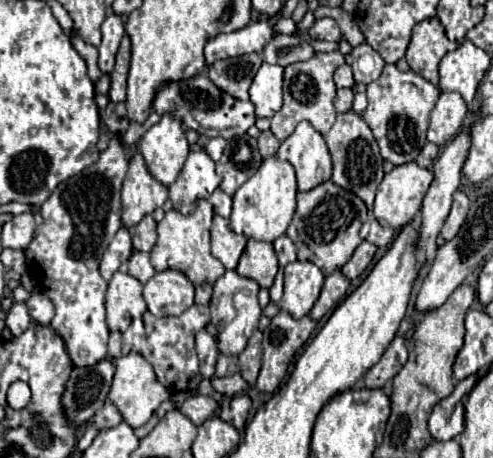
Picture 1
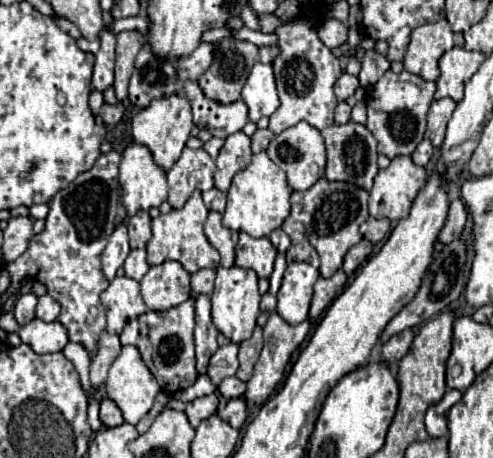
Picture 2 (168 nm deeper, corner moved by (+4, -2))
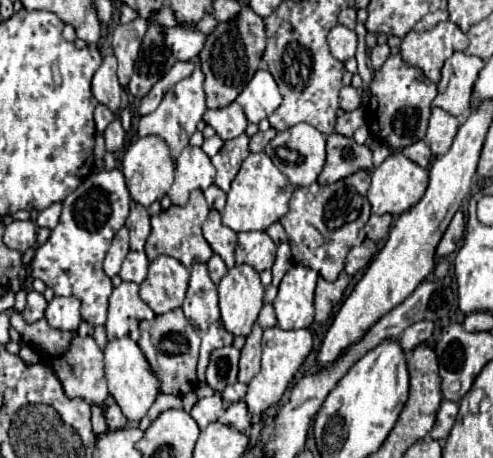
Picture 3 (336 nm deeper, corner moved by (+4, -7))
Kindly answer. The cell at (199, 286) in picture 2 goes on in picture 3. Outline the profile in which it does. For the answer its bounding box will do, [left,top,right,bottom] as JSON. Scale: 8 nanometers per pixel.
[208,255,228,283]

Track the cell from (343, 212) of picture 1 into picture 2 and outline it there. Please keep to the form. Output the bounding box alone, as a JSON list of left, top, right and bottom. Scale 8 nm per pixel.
[282,178,368,278]

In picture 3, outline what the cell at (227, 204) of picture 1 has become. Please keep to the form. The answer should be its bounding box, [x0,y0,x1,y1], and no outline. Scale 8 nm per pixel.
[204,185,226,211]

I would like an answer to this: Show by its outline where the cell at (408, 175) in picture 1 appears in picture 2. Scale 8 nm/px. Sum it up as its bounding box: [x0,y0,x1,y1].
[370,156,428,218]

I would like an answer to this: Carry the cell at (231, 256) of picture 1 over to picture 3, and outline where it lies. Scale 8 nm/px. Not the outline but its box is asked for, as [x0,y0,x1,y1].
[202,209,238,269]

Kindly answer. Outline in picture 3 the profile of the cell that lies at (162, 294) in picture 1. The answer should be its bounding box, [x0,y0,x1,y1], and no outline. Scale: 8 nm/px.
[140,255,190,315]

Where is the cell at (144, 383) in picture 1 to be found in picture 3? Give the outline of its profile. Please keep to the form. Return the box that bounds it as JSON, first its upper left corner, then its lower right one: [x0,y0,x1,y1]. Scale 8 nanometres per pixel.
[104,337,158,421]

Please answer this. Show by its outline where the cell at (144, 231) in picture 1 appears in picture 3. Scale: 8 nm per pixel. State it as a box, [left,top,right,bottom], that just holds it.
[126,205,150,251]

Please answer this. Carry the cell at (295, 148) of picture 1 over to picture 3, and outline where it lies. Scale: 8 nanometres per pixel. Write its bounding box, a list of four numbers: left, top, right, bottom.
[266,123,326,187]

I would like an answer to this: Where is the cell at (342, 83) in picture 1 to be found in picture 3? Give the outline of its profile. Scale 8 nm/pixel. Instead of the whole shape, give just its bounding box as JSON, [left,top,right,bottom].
[340,85,360,111]

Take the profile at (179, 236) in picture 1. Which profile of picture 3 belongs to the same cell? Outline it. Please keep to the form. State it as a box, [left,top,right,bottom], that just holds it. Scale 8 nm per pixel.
[146,191,212,267]

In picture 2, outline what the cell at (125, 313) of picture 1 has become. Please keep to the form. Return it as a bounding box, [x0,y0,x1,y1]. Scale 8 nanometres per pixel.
[100,276,148,334]

